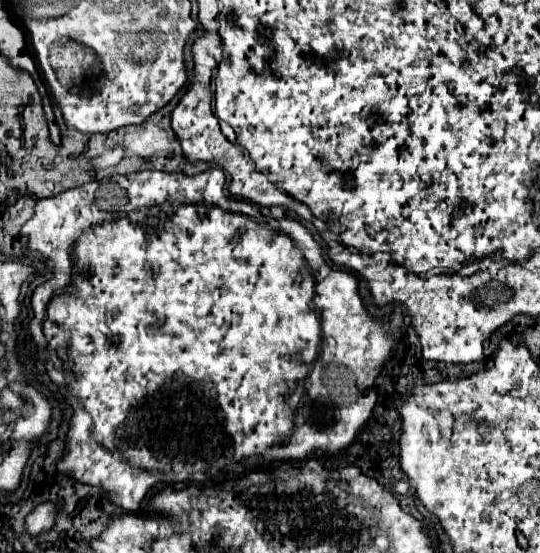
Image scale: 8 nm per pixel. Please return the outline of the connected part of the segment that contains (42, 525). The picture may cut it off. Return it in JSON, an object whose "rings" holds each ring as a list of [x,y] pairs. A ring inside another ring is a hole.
{"rings":[[[40,504],[34,512],[28,514],[26,518],[26,524],[28,524],[28,532],[32,536],[38,536],[40,532],[48,530],[52,524],[54,524],[54,514],[56,514],[56,508],[54,504]]]}

